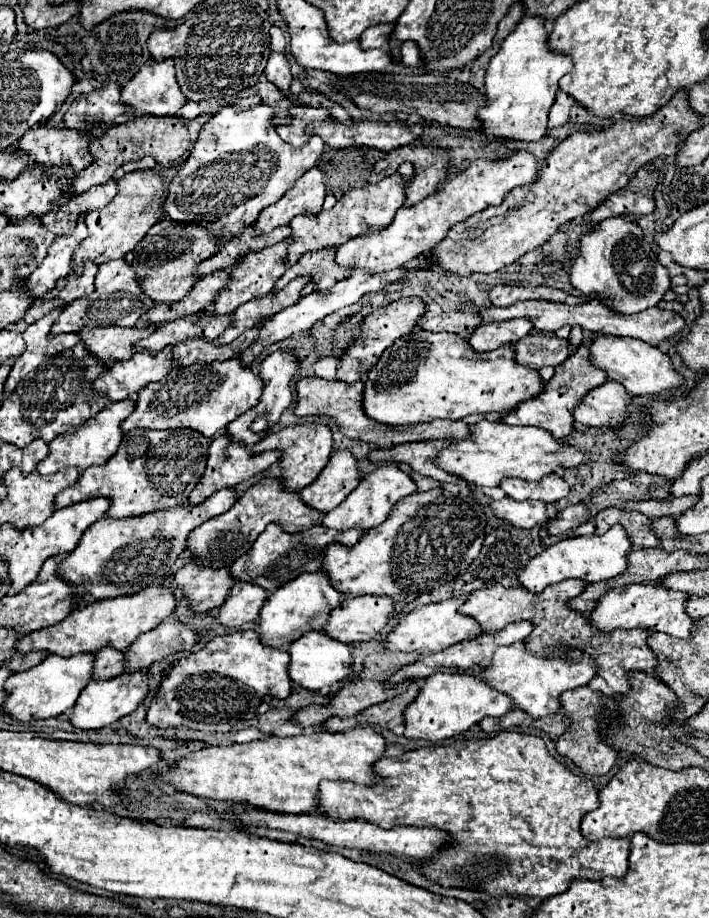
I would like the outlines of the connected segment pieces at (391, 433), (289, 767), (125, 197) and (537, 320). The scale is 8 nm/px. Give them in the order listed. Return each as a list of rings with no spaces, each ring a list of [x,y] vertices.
[[[304,377],[298,379],[296,383],[296,393],[298,393],[298,405],[296,405],[296,415],[306,417],[328,417],[336,421],[336,425],[342,429],[346,437],[360,439],[366,443],[374,443],[380,449],[386,447],[396,447],[400,443],[408,441],[430,441],[430,439],[468,439],[470,437],[470,425],[464,421],[430,421],[430,423],[418,423],[418,425],[406,425],[406,427],[386,427],[386,423],[374,423],[374,419],[366,419],[366,413],[362,411],[362,395],[364,395],[364,383],[344,383],[344,381],[328,381],[320,377]]]
[[[356,727],[342,733],[302,733],[298,737],[268,737],[252,743],[234,743],[228,747],[216,745],[206,747],[196,753],[190,753],[186,759],[178,761],[178,765],[162,777],[164,783],[174,785],[182,793],[190,793],[204,799],[214,801],[246,801],[254,807],[262,807],[268,811],[278,813],[308,813],[318,809],[318,785],[322,779],[330,781],[352,781],[362,785],[374,785],[384,781],[374,771],[374,763],[384,757],[386,751],[386,739],[372,727]]]
[[[144,169],[144,171],[132,171],[118,179],[118,195],[102,209],[90,211],[86,215],[88,225],[88,237],[82,241],[82,245],[74,251],[74,271],[80,271],[84,259],[92,259],[94,263],[106,263],[110,259],[122,259],[126,253],[134,251],[134,247],[140,243],[140,239],[148,233],[148,229],[162,221],[162,199],[166,195],[166,181],[156,169]]]
[[[598,299],[586,301],[582,305],[566,305],[566,303],[552,303],[552,301],[518,301],[510,307],[490,307],[486,311],[480,311],[484,321],[504,321],[504,319],[516,319],[516,317],[528,317],[534,323],[534,329],[540,331],[556,331],[562,325],[580,325],[584,331],[590,333],[602,333],[606,337],[634,337],[642,339],[650,345],[660,345],[662,341],[668,341],[676,333],[684,329],[684,319],[674,311],[662,311],[658,307],[646,309],[636,315],[618,315],[618,311],[610,311],[610,307],[602,305]]]

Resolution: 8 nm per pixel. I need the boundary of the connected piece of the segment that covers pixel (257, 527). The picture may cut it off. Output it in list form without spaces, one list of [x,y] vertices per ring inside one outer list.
[[[266,477],[252,485],[242,497],[238,497],[232,509],[196,527],[190,533],[188,549],[194,553],[194,559],[202,565],[210,565],[214,569],[228,567],[230,563],[234,563],[234,559],[246,553],[246,541],[254,543],[254,539],[264,531],[268,523],[280,523],[286,531],[294,533],[310,529],[312,525],[322,521],[322,517],[324,513],[310,505],[304,505],[296,491],[288,491],[280,477]]]

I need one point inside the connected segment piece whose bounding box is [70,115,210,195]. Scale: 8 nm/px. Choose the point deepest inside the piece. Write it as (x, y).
(166, 140)

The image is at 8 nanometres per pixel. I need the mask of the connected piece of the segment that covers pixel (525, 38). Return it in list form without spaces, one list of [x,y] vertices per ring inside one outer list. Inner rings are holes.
[[[520,19],[516,29],[504,39],[486,71],[486,105],[478,111],[484,131],[504,139],[540,141],[546,137],[548,111],[554,103],[558,81],[572,67],[570,55],[556,53],[548,45],[550,19]]]

